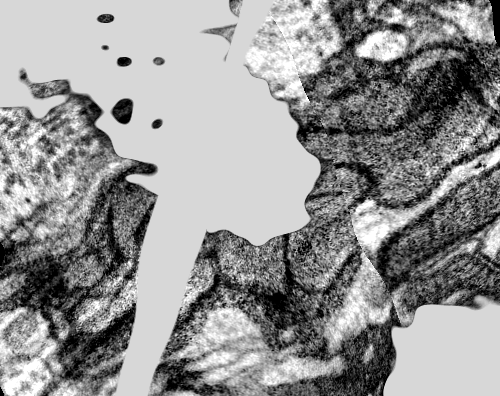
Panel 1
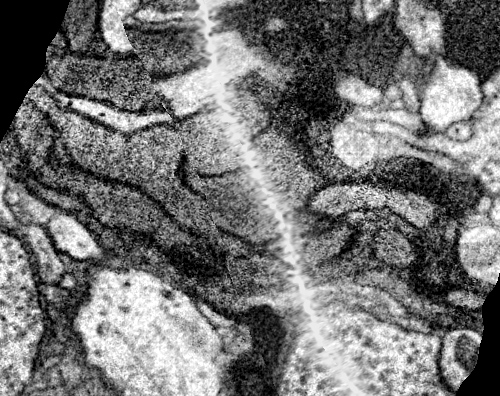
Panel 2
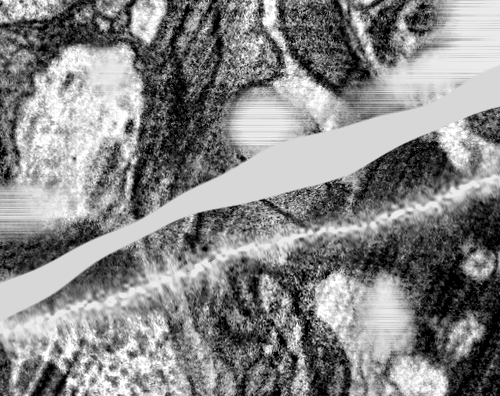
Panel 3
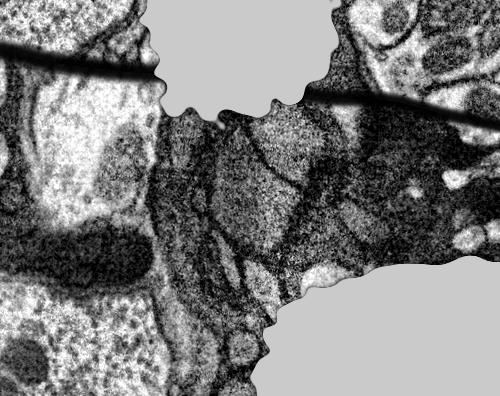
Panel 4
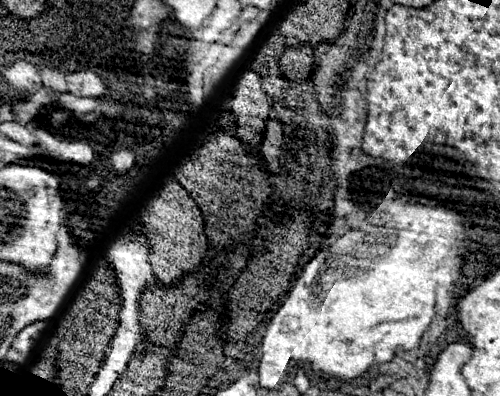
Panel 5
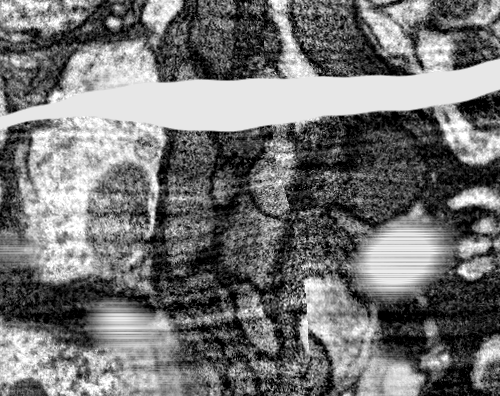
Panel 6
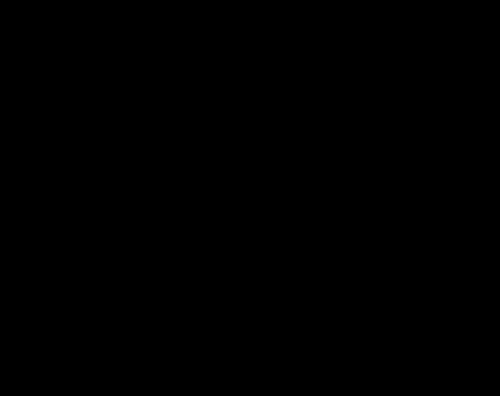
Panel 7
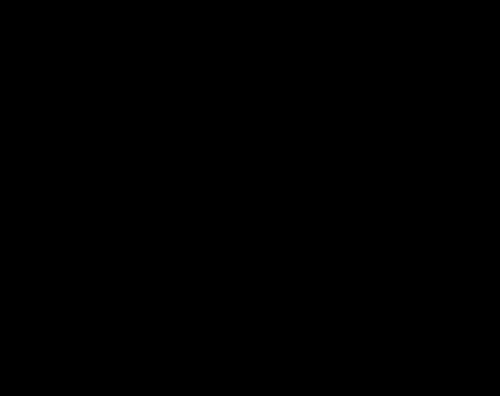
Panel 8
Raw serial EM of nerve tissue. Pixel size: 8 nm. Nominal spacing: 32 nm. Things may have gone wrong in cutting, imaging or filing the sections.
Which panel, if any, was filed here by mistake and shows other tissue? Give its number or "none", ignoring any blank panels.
none

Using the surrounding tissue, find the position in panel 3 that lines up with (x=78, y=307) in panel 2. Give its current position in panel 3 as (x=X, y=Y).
(x=83, y=47)

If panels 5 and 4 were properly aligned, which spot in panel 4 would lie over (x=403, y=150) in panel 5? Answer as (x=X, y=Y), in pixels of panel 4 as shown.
(x=115, y=313)

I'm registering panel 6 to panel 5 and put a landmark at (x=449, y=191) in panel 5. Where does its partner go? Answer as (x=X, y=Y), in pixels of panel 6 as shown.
(x=65, y=300)

